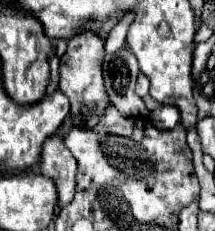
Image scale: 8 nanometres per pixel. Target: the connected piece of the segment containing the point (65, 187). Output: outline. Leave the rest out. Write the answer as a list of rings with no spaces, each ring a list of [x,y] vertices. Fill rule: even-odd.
[[[52,134],[44,146],[40,156],[40,174],[46,178],[52,178],[56,182],[58,190],[58,206],[66,206],[74,198],[74,186],[76,186],[76,160],[66,150],[62,138],[58,134]]]

